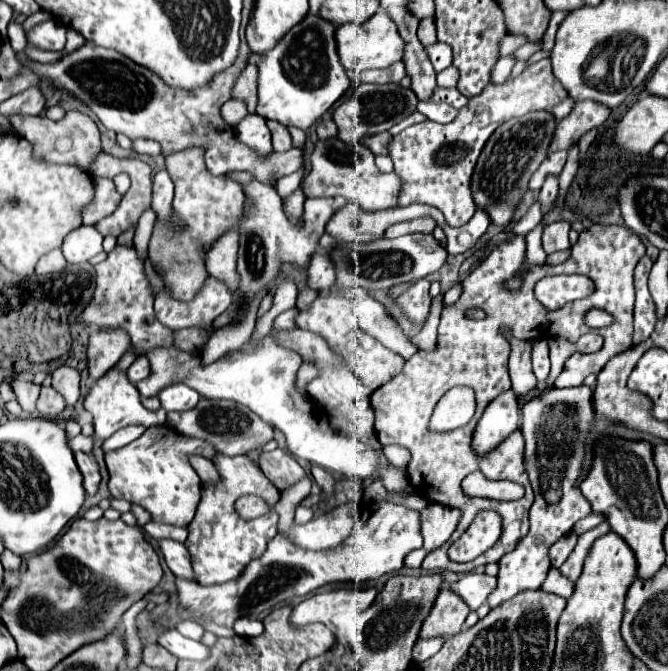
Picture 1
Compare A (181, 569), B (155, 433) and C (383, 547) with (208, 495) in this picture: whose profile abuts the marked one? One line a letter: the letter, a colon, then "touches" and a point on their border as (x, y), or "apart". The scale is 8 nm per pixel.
A: touches (190, 561)
B: touches (197, 505)
C: touches (242, 571)

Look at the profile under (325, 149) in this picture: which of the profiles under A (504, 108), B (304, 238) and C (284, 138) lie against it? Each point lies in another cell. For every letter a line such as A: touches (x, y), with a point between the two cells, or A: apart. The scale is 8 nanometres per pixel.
A: touches (401, 188)
B: touches (329, 196)
C: apart

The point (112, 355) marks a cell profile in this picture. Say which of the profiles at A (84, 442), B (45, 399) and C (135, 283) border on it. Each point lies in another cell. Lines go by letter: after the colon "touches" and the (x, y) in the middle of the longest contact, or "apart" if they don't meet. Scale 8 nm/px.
A: apart
B: apart
C: touches (116, 329)

